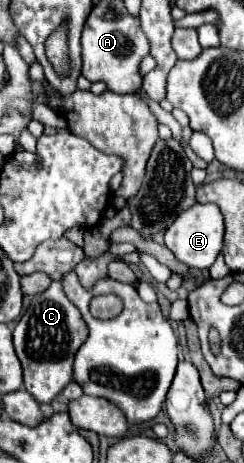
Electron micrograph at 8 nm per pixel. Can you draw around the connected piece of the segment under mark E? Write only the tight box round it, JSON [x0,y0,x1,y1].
[165,202,223,270]

